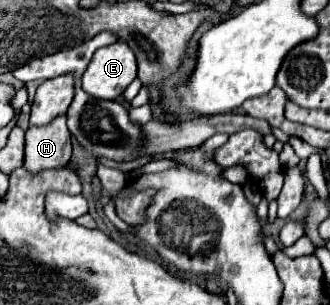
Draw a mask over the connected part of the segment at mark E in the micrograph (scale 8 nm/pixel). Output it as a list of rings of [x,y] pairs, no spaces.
[[[116,41],[98,49],[82,75],[82,89],[96,99],[116,99],[136,77],[132,49]]]

